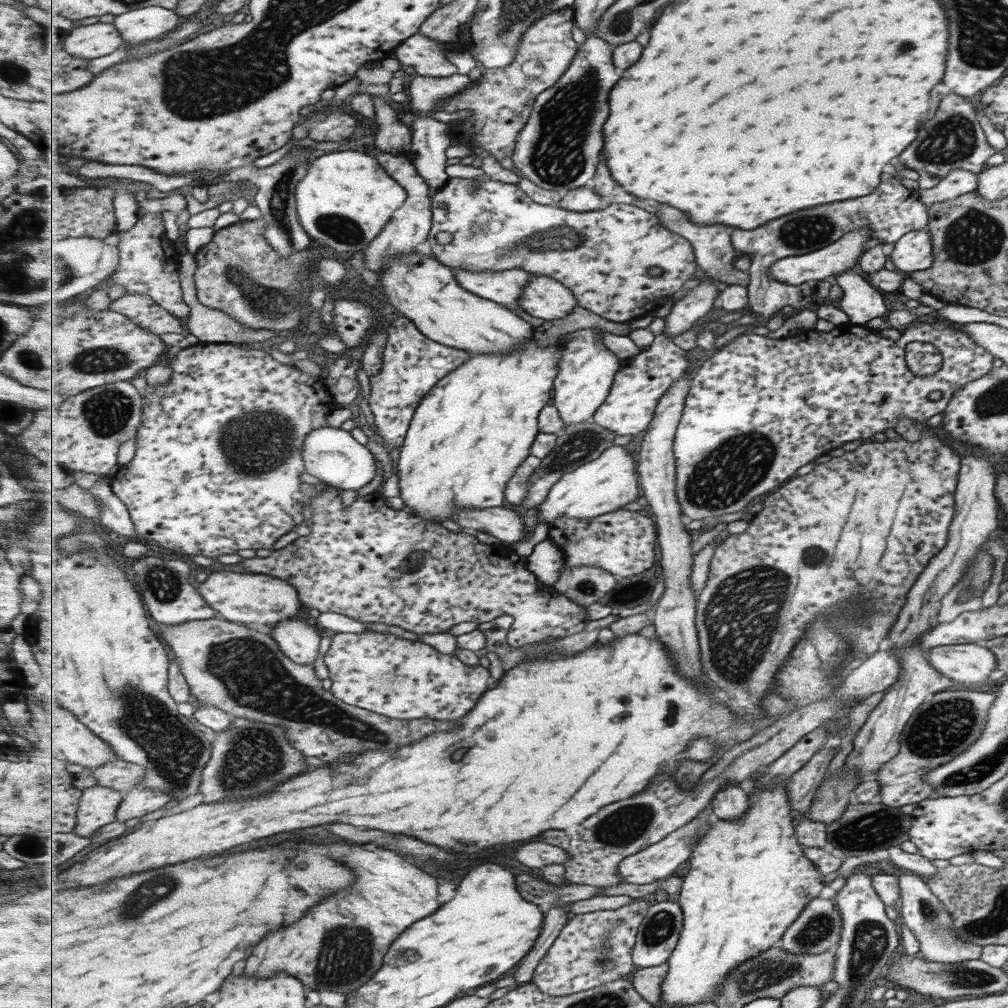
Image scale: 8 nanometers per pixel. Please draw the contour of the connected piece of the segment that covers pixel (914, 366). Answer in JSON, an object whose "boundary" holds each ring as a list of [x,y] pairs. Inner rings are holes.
{"boundary":[[[911,342],[905,346],[904,362],[915,376],[931,376],[941,368],[941,355],[932,344]]]}

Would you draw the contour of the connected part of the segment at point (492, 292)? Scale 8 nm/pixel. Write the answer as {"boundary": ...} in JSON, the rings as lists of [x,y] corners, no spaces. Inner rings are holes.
{"boundary":[[[465,269],[454,270],[457,282],[477,296],[488,298],[489,300],[501,303],[515,313],[521,315],[521,318],[527,320],[534,328],[542,326],[544,321],[531,314],[527,314],[521,306],[521,293],[525,285],[529,283],[529,277],[533,273],[525,269],[511,269],[504,271],[469,271]]]}

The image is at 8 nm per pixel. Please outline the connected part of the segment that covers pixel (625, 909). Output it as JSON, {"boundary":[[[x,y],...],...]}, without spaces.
{"boundary":[[[637,898],[637,902],[621,906],[617,910],[600,910],[597,912],[588,912],[585,914],[576,914],[565,925],[557,940],[551,946],[547,955],[541,959],[539,966],[535,970],[533,983],[545,991],[545,993],[553,996],[567,996],[577,994],[595,987],[619,980],[637,970],[633,962],[633,950],[636,949],[637,935],[639,933],[640,924],[644,918],[648,916],[650,906],[647,901]]]}

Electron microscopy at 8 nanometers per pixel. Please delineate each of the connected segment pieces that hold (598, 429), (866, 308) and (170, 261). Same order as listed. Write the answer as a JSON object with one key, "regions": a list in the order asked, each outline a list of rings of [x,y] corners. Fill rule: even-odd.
{"regions":[[[[594,417],[583,423],[571,423],[567,425],[563,432],[558,435],[558,441],[553,452],[542,459],[543,464],[541,468],[537,470],[536,474],[533,474],[531,486],[529,486],[529,496],[527,496],[527,500],[523,502],[523,505],[518,505],[520,510],[522,510],[521,507],[523,510],[527,510],[535,508],[537,504],[543,504],[547,500],[547,494],[551,492],[554,484],[557,484],[565,474],[578,470],[592,459],[599,458],[605,450],[615,444],[615,436],[617,436],[617,433],[601,425],[597,425]]],[[[847,272],[833,275],[835,284],[843,294],[839,300],[839,309],[849,317],[849,323],[865,328],[868,320],[880,317],[887,310],[879,290],[859,275]]],[[[141,214],[133,228],[117,232],[120,237],[120,266],[102,286],[121,284],[129,294],[145,294],[155,299],[161,307],[183,321],[191,314],[191,307],[184,299],[180,279],[181,251],[173,240],[165,236],[165,226],[157,214]]]]}

